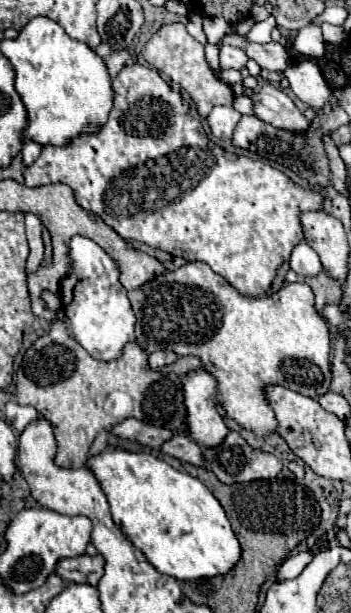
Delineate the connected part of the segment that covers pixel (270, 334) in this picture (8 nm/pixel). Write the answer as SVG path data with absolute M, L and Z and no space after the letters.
M187 263L175 271L165 271L141 285L137 291L127 291L131 307L137 315L135 341L145 353L169 349L177 355L195 355L203 361L203 369L217 379L217 393L225 413L255 435L269 435L277 421L269 403L263 397L263 387L269 383L285 385L297 393L317 399L329 391L329 329L313 307L313 291L307 283L285 283L279 291L251 299L241 297L223 277L213 273L205 263Z

